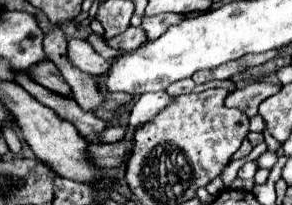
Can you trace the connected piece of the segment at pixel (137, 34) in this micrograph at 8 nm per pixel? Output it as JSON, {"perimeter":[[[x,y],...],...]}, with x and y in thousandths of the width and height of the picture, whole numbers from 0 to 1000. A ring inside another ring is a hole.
{"perimeter":[[[438,132],[425,161],[411,161],[404,180],[384,190],[356,190],[363,220],[411,239],[411,249],[445,249],[445,239],[473,239],[473,220],[500,210],[500,161],[486,151],[486,132]]]}

